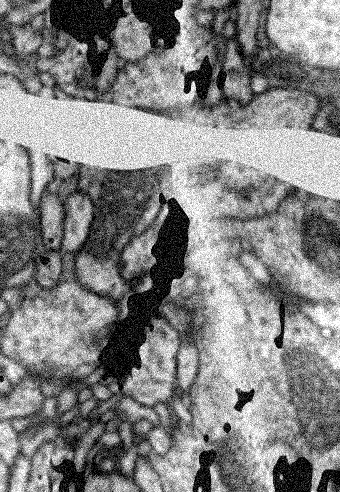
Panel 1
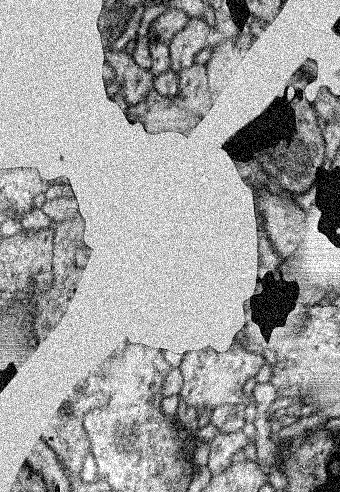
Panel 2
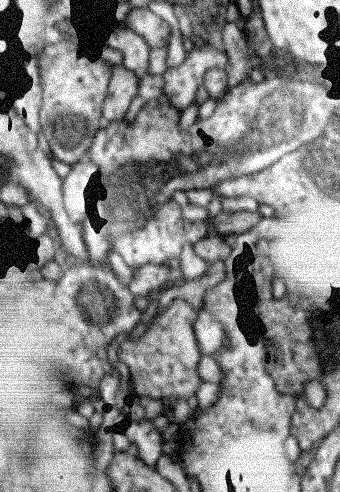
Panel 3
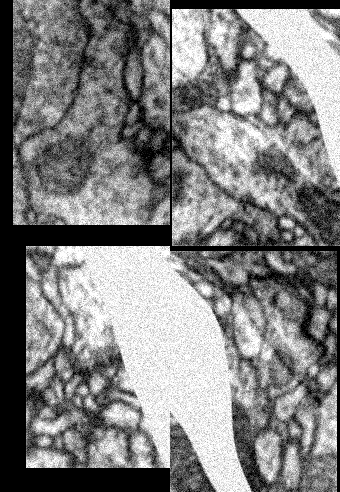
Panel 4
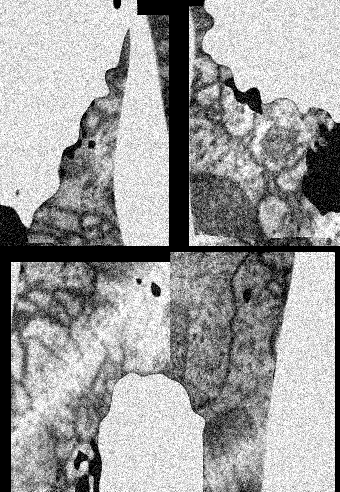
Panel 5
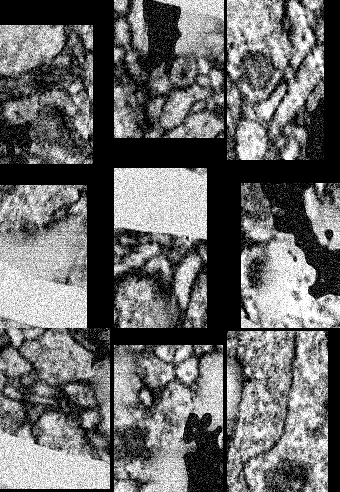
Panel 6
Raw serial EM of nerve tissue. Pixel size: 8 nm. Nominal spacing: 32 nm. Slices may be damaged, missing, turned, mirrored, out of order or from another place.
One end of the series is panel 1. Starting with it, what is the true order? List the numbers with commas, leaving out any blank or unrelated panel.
1, 4, 5, 6, 2, 3

